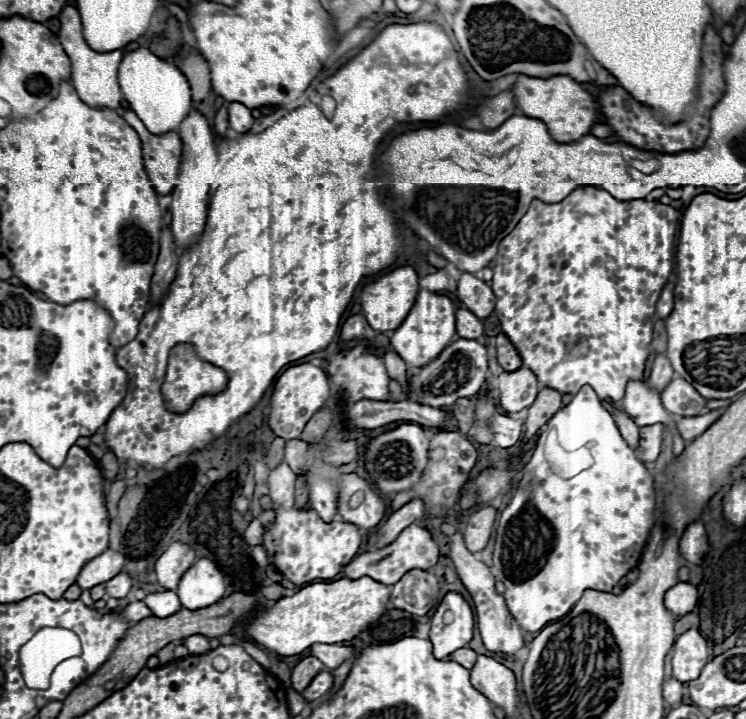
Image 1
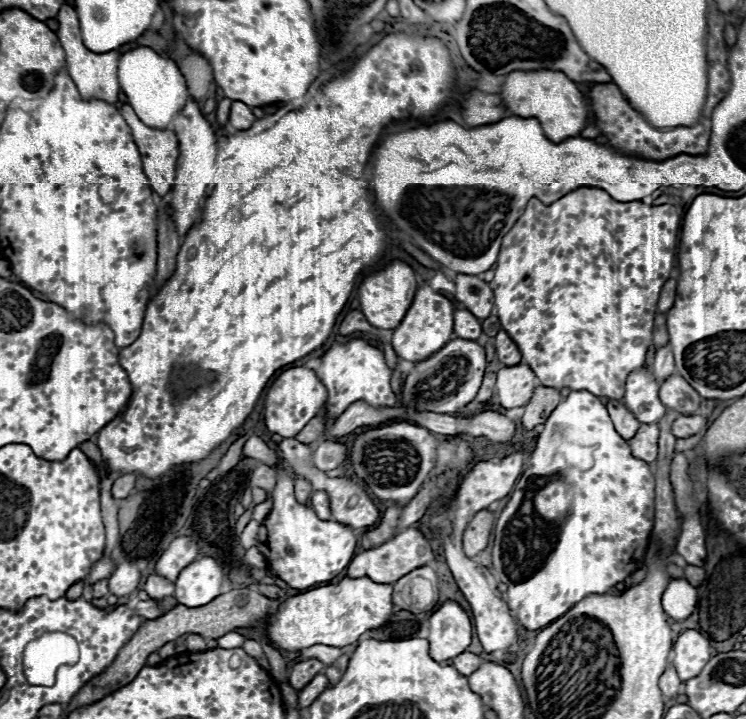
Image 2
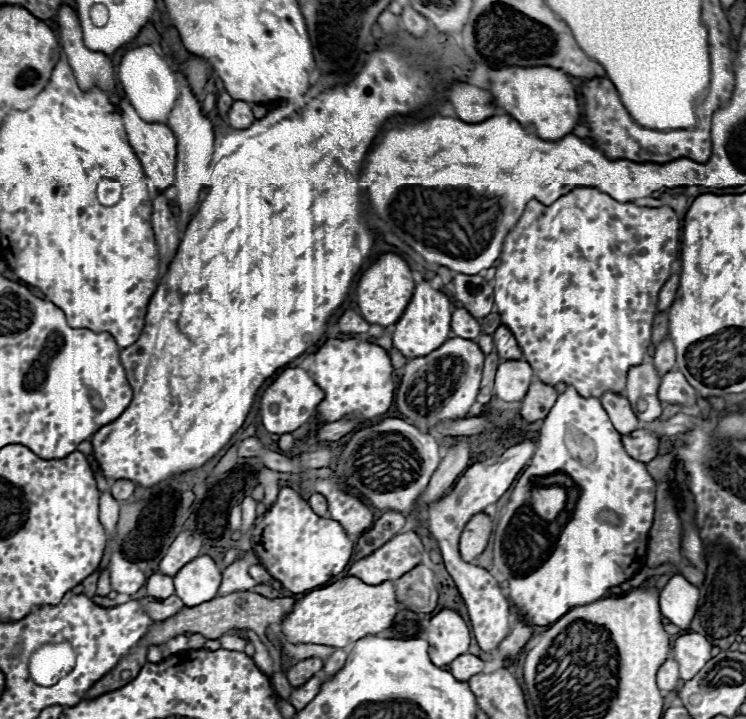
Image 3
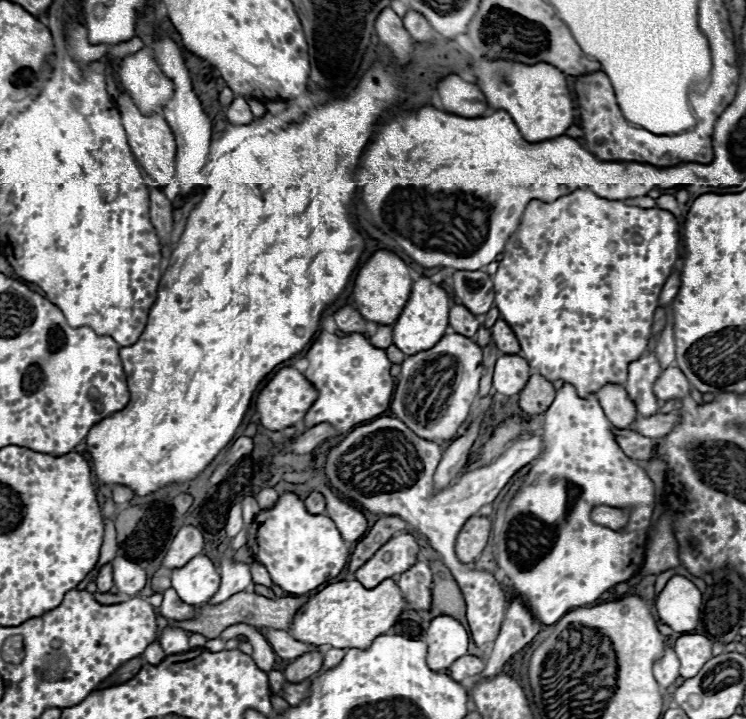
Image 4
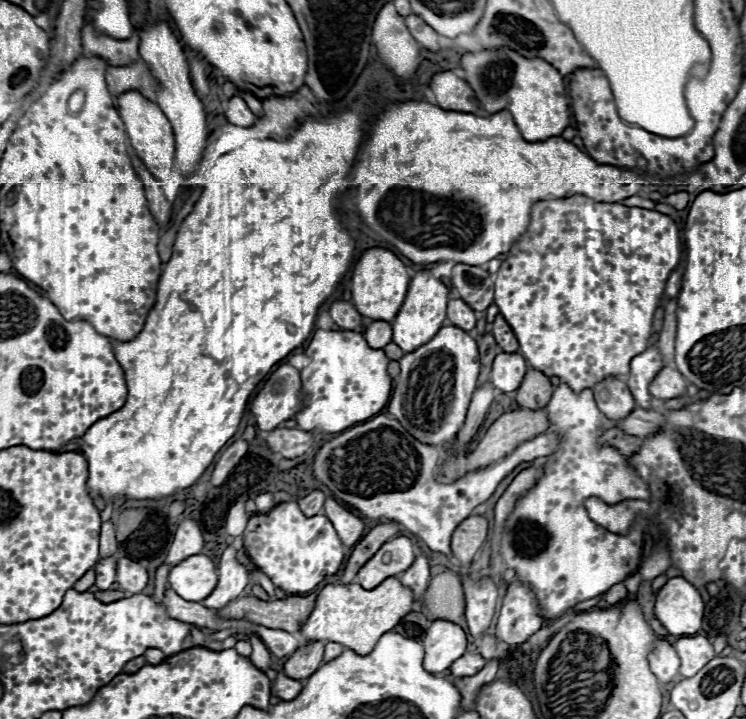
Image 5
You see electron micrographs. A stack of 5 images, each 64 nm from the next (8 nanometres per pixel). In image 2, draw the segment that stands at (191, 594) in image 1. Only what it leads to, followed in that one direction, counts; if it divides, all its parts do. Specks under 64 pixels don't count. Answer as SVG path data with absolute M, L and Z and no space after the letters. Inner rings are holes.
M204 556L194 560L186 570L180 572L176 584L176 600L188 608L198 608L208 602L212 602L216 596L220 596L222 586L222 566Z

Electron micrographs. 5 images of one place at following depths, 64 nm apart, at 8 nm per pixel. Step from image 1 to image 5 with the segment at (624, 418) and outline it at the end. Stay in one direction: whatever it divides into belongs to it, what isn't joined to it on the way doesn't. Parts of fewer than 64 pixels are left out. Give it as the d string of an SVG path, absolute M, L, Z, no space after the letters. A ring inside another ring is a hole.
M604 378L592 388L592 392L600 412L610 420L626 418L626 414L636 406L626 382L620 378Z

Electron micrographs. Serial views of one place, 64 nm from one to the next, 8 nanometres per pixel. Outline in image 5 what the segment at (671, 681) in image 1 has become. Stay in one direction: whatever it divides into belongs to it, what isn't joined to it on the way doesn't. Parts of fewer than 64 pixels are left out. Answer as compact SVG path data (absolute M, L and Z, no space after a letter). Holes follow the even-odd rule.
M656 640L652 652L648 652L648 664L650 664L652 672L656 674L656 678L662 684L668 684L678 674L680 658L670 642Z

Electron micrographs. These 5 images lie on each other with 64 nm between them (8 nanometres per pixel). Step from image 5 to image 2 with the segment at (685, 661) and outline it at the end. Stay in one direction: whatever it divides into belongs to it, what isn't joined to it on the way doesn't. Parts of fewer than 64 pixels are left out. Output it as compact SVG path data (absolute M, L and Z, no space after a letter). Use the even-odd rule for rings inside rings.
M686 630L678 636L674 642L674 666L682 682L694 678L700 674L700 670L706 666L706 662L712 658L710 654L712 646L710 640L706 640L696 630Z

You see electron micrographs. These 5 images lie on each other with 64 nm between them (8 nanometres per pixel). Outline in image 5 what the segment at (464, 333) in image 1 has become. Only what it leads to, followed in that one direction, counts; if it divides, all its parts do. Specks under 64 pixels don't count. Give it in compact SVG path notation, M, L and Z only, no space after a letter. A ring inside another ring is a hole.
M460 298L450 300L448 302L448 322L470 332L476 324L476 312L466 302L462 302Z

